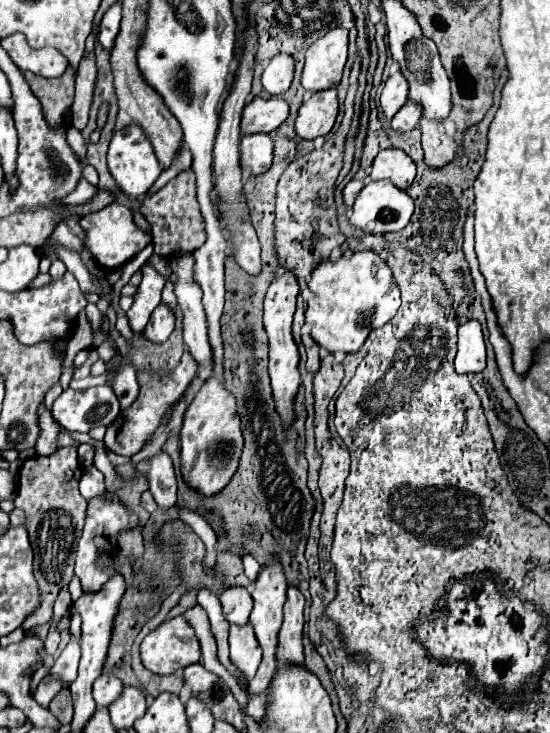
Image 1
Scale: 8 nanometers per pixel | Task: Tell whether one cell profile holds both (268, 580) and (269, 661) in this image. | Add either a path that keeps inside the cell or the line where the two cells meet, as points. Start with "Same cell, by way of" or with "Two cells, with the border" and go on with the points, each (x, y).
Same cell, by way of (264, 621)

